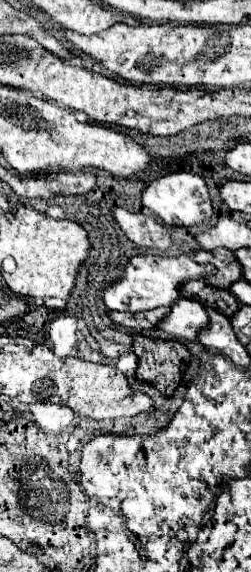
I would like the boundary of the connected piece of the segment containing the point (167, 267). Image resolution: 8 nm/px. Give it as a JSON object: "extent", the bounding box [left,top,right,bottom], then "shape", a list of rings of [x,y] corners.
{"extent":[103,254,215,312],"shape":[[[137,254],[129,258],[119,280],[109,284],[103,292],[103,304],[109,310],[121,312],[143,312],[157,306],[169,306],[177,296],[177,284],[185,280],[203,280],[205,274],[215,272],[211,264],[197,264],[191,256],[153,256],[153,254]]]}

